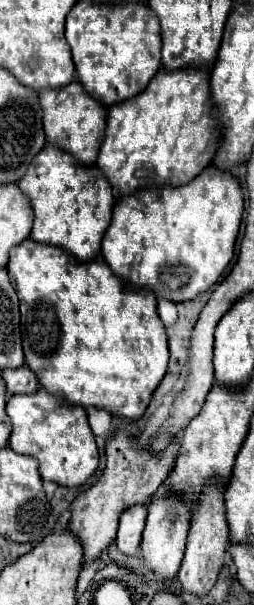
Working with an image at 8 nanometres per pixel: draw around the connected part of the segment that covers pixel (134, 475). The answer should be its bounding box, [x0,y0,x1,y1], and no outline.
[69,432,177,568]

